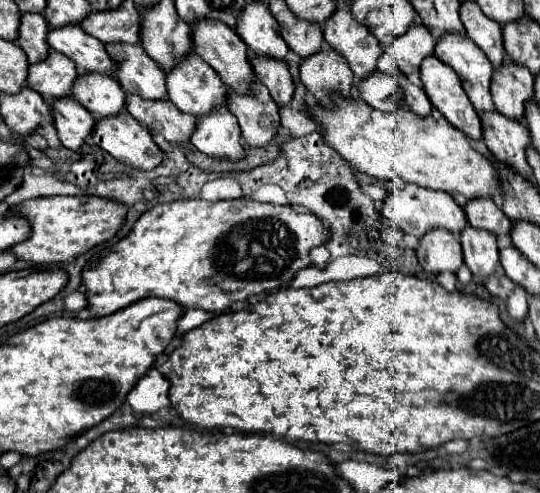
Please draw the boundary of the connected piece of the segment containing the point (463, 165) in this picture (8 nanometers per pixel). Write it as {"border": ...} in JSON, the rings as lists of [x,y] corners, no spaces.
{"border":[[[336,97],[334,101],[336,105],[332,109],[318,107],[316,111],[310,111],[310,115],[318,119],[326,143],[334,147],[354,169],[386,181],[400,177],[406,183],[444,191],[452,197],[462,195],[466,201],[502,197],[500,173],[494,163],[480,155],[470,145],[470,139],[446,119],[436,121],[432,117],[418,117],[402,109],[382,113],[364,101],[354,99]]]}

